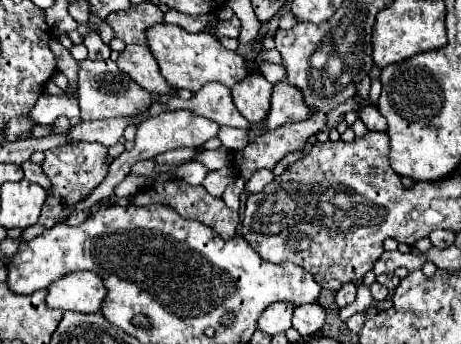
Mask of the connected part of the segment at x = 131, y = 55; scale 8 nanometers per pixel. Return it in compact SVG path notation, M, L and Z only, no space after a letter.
M127 45L116 61L118 67L140 87L156 93L170 93L170 85L160 75L158 63L146 45Z

